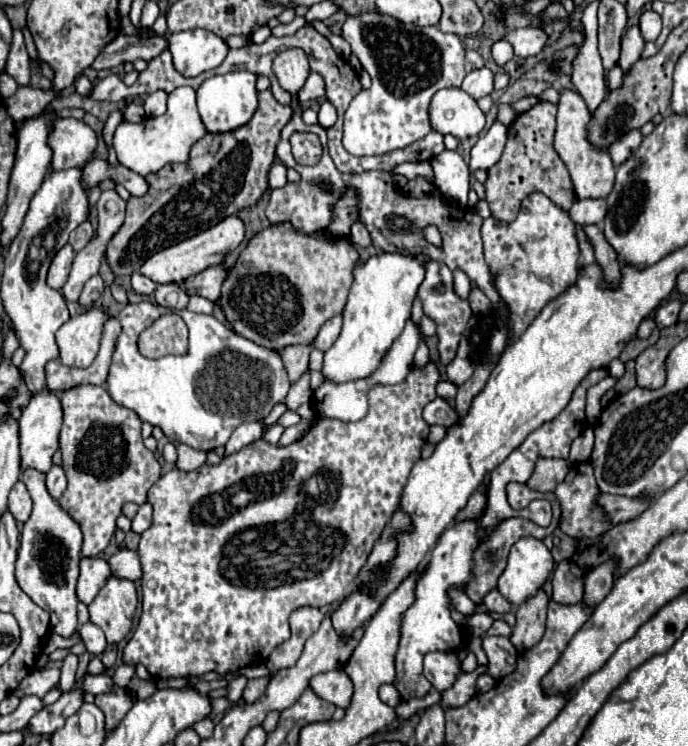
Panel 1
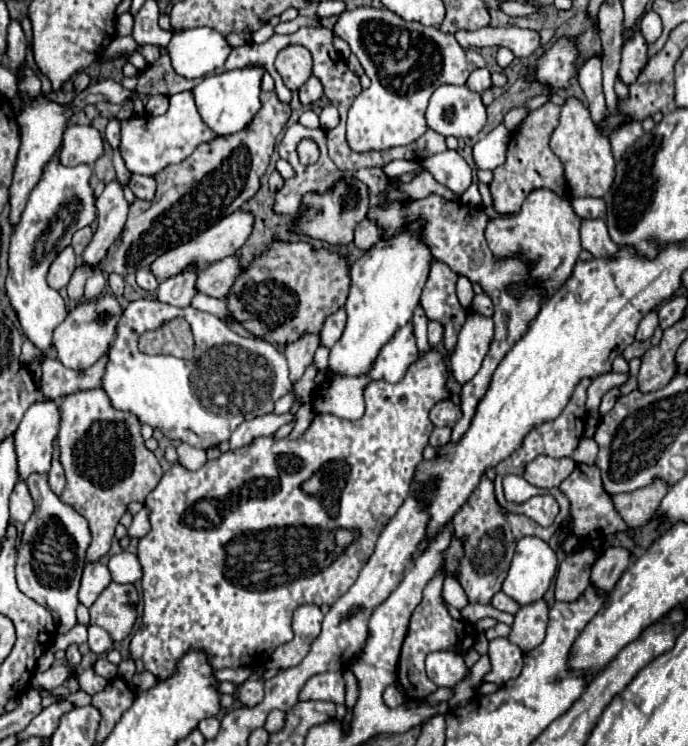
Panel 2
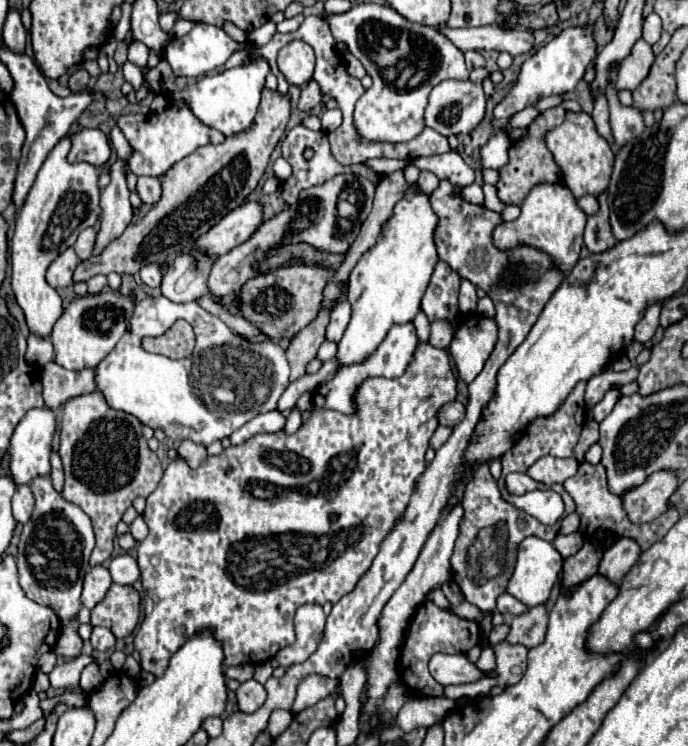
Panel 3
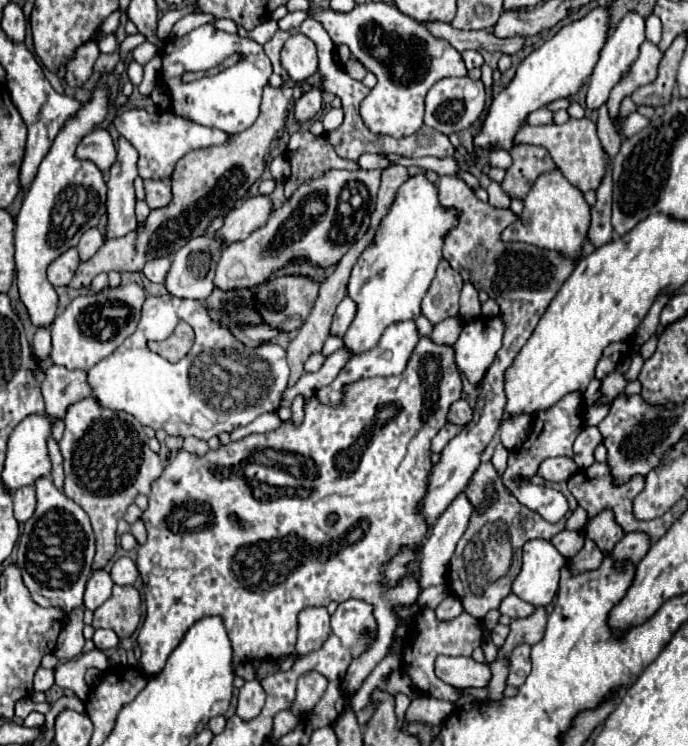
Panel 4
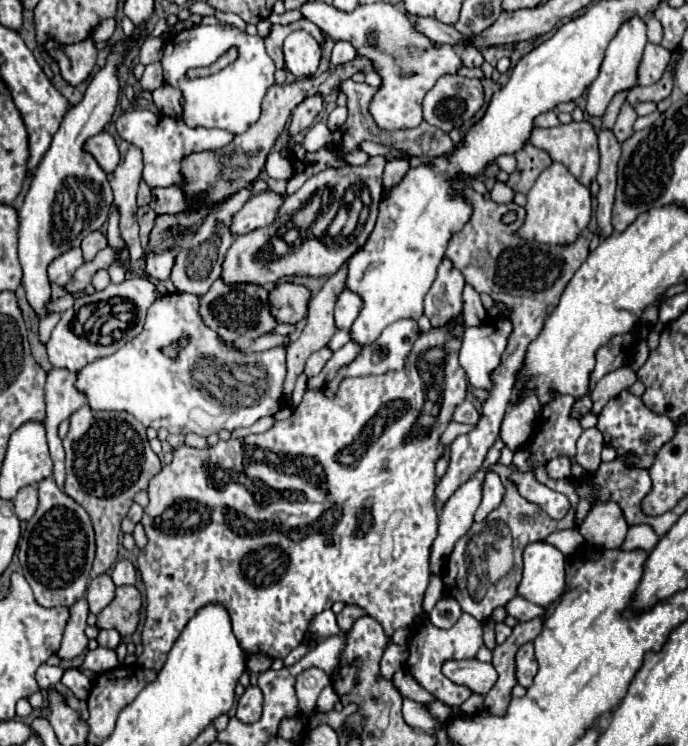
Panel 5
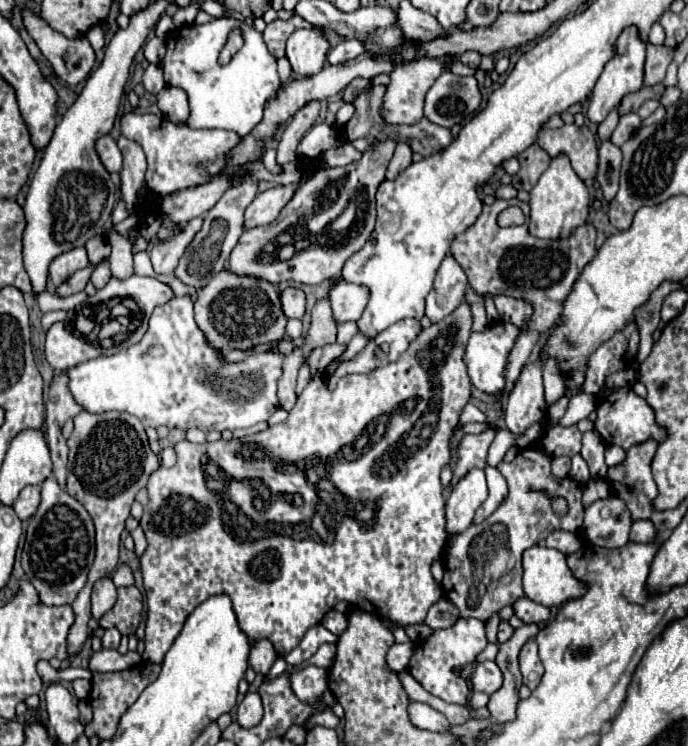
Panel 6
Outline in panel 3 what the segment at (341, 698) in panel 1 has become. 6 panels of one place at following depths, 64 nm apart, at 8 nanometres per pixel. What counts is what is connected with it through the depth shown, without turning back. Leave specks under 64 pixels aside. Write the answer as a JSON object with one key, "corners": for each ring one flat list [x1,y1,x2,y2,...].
{"corners":[[310,674,310,676,302,678,302,682,298,684,298,694,296,694,296,700,292,706,292,714,298,714,298,712,314,706,318,700,326,698,334,690,340,690,338,680,322,678,318,674]]}

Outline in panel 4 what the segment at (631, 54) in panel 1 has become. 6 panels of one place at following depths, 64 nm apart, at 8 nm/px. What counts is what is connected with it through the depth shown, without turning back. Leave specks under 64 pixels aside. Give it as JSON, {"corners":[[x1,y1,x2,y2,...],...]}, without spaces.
{"corners":[[644,42,640,46,640,56,636,60,636,64,632,64,632,72,628,72,628,76,624,76,624,80,612,90,610,98,608,98,608,114,610,118,614,120,618,116,618,108,620,108,620,102,630,96,636,88,644,86,644,84,650,84,656,80,658,76,658,66,664,58,664,52,652,44,652,42]]}

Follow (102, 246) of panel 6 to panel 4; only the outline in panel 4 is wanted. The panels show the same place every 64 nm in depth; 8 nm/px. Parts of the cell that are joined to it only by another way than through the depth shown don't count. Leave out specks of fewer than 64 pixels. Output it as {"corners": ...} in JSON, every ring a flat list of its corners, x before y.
{"corners":[[90,228,88,232,84,232,84,236,80,238,80,242,76,246,78,252,80,252,80,258,82,260,90,260,104,242,106,242,106,238,100,234,100,230,98,228]]}

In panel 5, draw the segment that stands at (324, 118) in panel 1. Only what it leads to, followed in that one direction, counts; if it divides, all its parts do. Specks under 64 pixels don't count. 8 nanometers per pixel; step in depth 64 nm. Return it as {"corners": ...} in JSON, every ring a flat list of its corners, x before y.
{"corners":[[346,106,332,110,330,112,330,118,328,118,328,128,330,130,338,130,346,122,346,118,348,118,348,108]]}

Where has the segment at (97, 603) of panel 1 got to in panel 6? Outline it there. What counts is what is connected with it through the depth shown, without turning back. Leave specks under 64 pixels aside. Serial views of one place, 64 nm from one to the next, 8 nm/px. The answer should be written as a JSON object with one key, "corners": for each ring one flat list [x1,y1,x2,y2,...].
{"corners":[[136,586,118,588,118,602,114,608,100,618,102,628,118,628,122,634,132,634,140,624,142,594]]}

